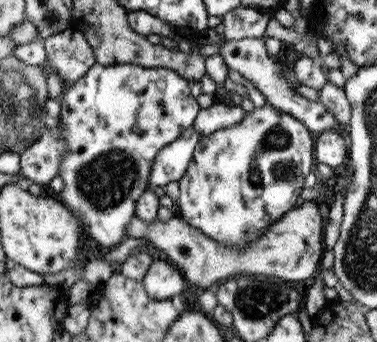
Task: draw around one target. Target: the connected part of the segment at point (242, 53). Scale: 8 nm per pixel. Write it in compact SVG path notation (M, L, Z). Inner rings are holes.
M264 34L260 38L226 40L217 54L222 58L227 70L237 72L242 78L251 83L252 87L262 94L268 105L302 122L302 125L306 126L309 132L335 131L340 135L345 135L345 130L334 120L334 116L327 112L320 101L306 100L294 91L292 84L283 76L283 72L292 68L292 63L272 62L271 57L264 49L265 38Z

